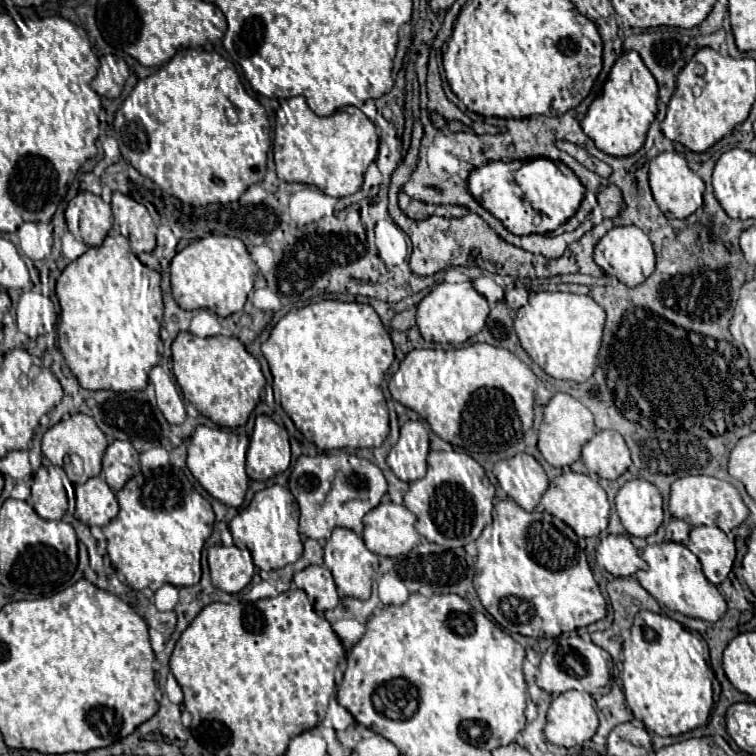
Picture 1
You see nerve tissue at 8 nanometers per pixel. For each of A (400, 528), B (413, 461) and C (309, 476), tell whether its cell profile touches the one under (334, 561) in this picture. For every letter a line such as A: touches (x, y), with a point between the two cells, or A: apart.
A: touches (368, 548)
B: apart
C: touches (343, 527)

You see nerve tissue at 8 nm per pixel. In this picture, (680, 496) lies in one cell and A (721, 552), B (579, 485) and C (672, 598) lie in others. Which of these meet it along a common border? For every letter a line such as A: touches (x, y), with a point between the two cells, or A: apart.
A: touches (711, 525)
B: apart
C: apart

